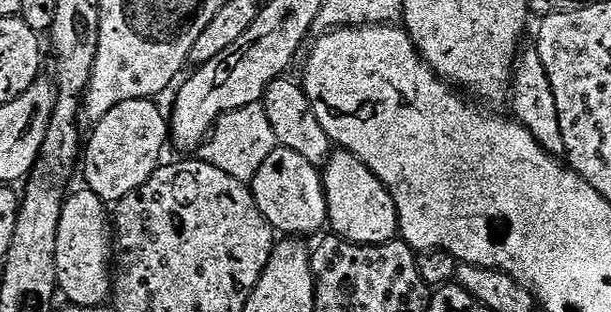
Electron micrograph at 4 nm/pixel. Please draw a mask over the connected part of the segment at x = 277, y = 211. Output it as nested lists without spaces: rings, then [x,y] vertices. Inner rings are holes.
[[[277,147],[261,164],[256,175],[249,182],[250,192],[256,199],[256,207],[264,219],[279,234],[302,235],[300,233],[318,233],[327,224],[326,192],[322,186],[322,174],[319,166],[313,165],[304,155],[296,151]]]

